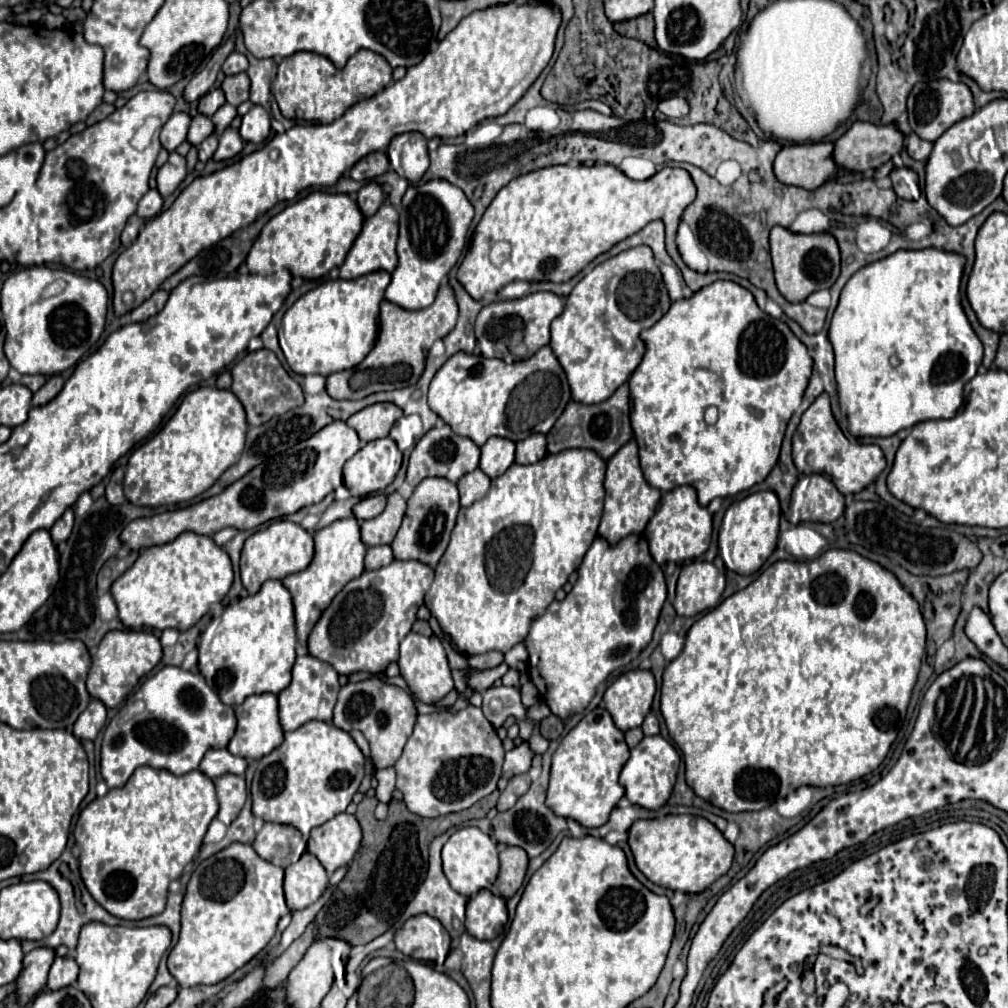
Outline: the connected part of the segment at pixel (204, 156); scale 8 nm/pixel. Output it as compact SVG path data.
M211 134L209 138L205 138L199 146L197 146L197 152L199 152L199 160L201 162L207 162L211 160L213 152L217 150L217 134Z

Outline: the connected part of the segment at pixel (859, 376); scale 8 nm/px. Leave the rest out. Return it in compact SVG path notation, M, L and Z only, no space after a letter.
M925 248L925 250L897 250L895 254L889 254L887 258L881 258L873 264L867 264L861 268L861 272L855 272L845 288L841 290L839 306L829 324L829 342L833 344L835 357L835 379L840 409L845 413L848 420L849 432L855 438L863 436L893 436L903 428L913 428L915 424L923 420L935 420L935 418L953 418L957 410L963 404L963 388L965 384L977 374L977 368L983 360L983 344L973 332L963 306L961 306L961 276L965 268L965 258L957 256L955 252L945 252L937 248Z

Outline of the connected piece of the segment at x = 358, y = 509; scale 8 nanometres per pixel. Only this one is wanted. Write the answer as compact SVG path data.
M371 494L371 496L361 498L361 502L355 504L353 512L355 512L355 516L359 520L369 520L369 518L379 516L385 510L385 504L387 504L387 496L385 494Z

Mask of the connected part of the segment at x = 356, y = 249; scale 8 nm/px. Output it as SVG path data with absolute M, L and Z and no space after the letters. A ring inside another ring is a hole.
M383 204L375 216L367 218L363 222L363 230L357 236L355 244L351 246L343 266L341 266L341 278L351 280L365 276L375 270L387 270L393 272L397 266L397 252L395 252L395 242L397 242L397 228L399 228L399 214L391 204Z

